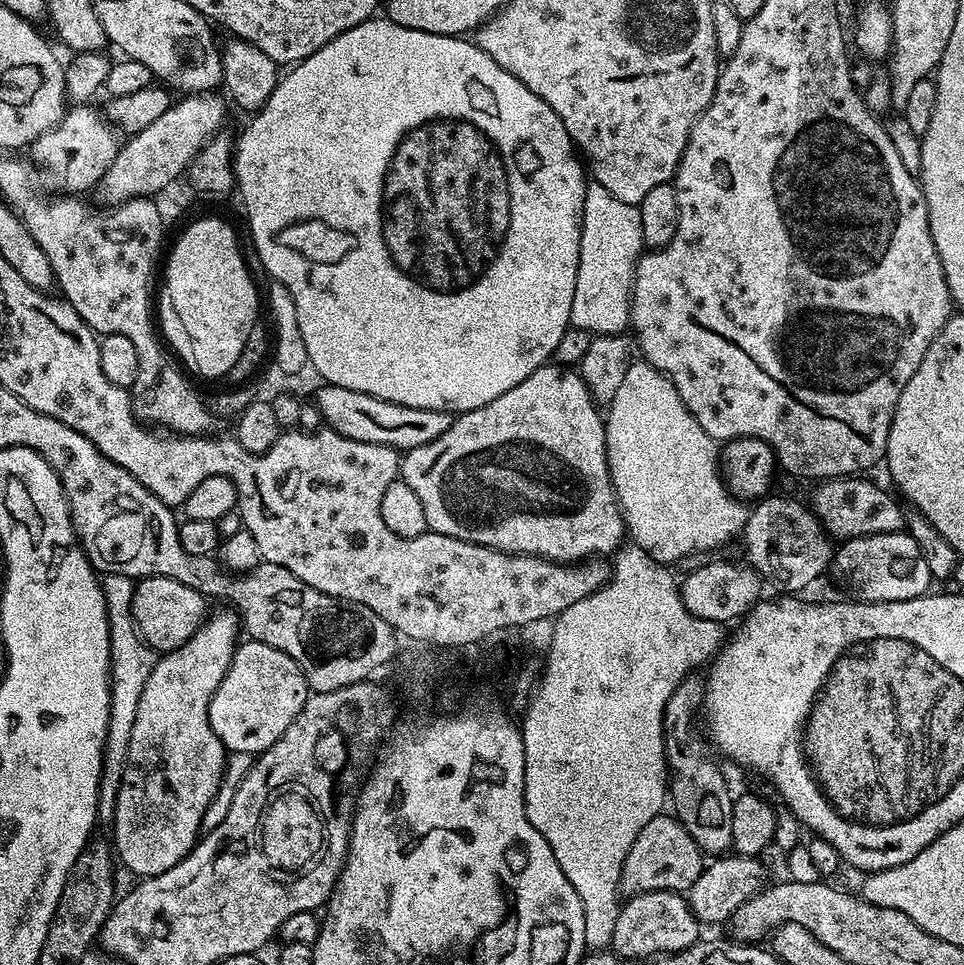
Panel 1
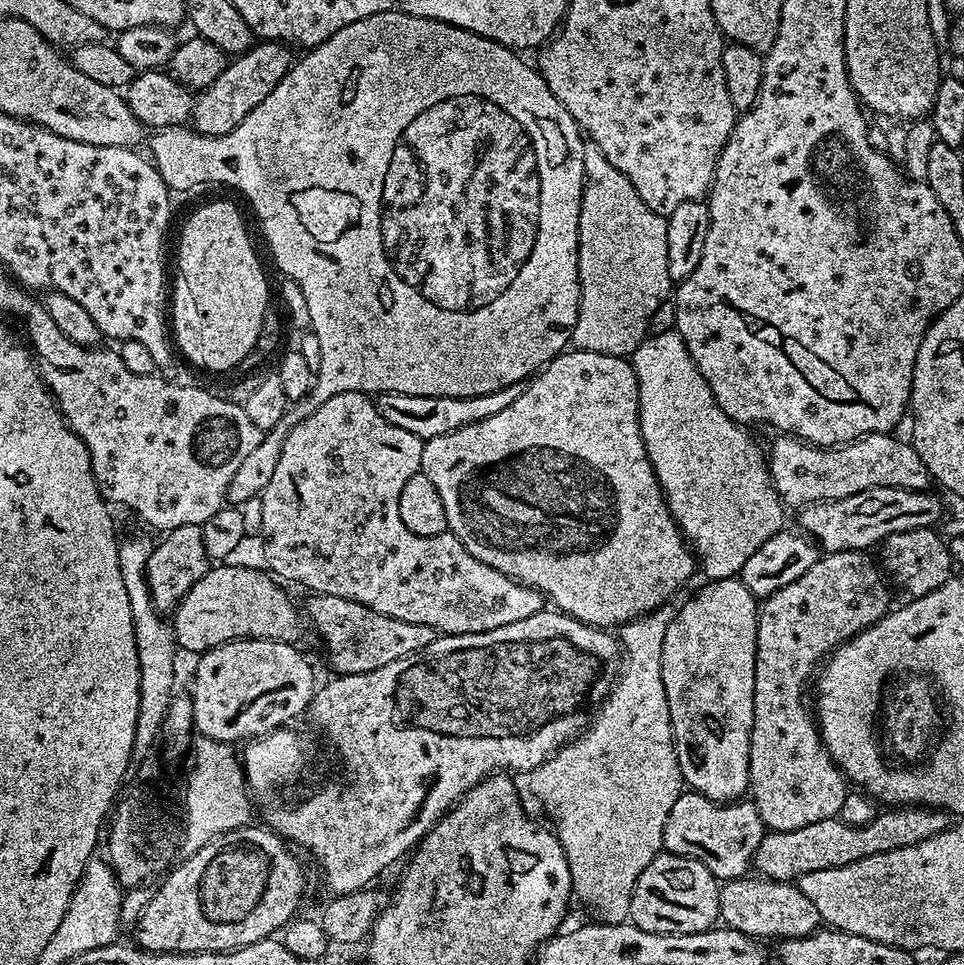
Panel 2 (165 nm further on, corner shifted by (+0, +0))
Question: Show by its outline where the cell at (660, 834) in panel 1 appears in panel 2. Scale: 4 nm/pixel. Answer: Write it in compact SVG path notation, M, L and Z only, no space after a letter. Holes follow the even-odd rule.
M687 798L674 802L662 831L663 851L665 848L676 856L697 860L710 875L732 880L750 860L750 848L744 845L744 828L734 813L724 809L727 807L700 804L691 804Z

